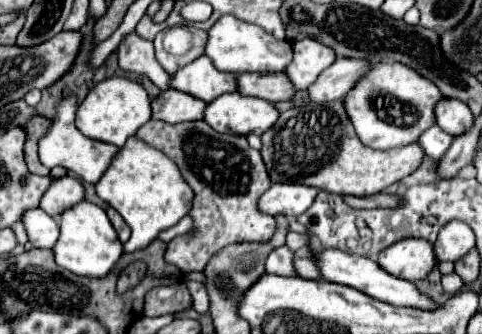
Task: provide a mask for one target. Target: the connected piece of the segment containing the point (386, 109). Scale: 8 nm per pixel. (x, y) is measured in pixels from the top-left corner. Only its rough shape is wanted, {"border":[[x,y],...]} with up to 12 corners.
{"border":[[375,63],[345,105],[373,149],[417,143],[439,87],[403,63]]}

